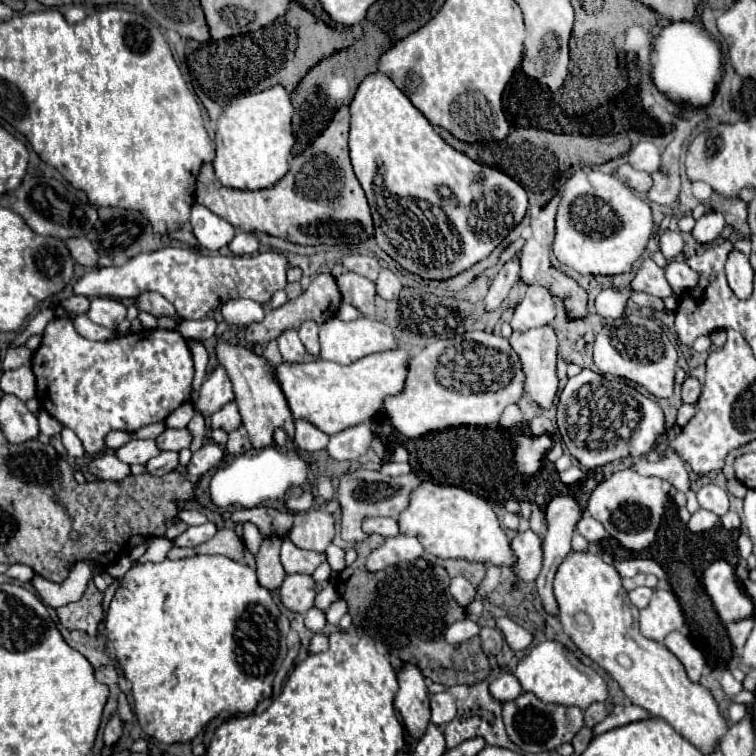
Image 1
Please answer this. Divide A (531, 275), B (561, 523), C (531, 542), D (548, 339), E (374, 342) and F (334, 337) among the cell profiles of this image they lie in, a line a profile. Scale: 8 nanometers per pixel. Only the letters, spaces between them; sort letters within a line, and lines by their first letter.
A
B
C
D
E F

